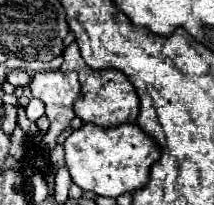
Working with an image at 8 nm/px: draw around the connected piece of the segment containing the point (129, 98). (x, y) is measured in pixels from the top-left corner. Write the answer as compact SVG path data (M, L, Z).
M72 43L70 47L64 49L64 63L60 67L62 71L76 71L80 77L80 97L74 101L74 113L76 117L80 117L84 123L94 123L98 127L118 127L122 123L136 123L138 117L138 107L140 107L140 99L132 87L132 83L128 83L126 75L122 75L122 71L116 69L106 69L106 71L94 71L88 69L82 63L78 45Z

